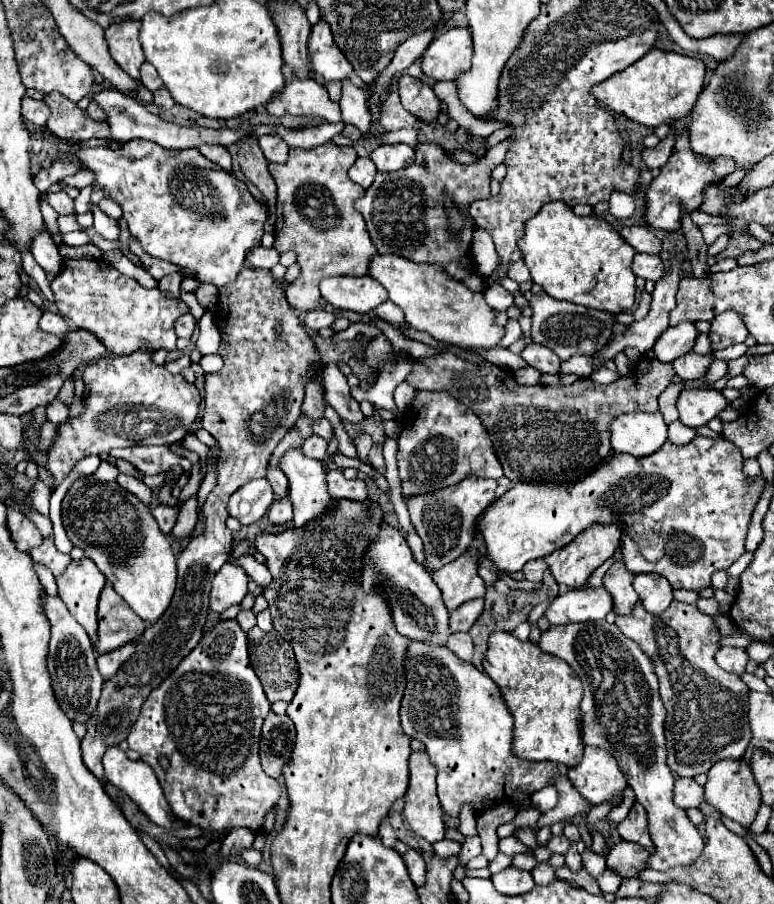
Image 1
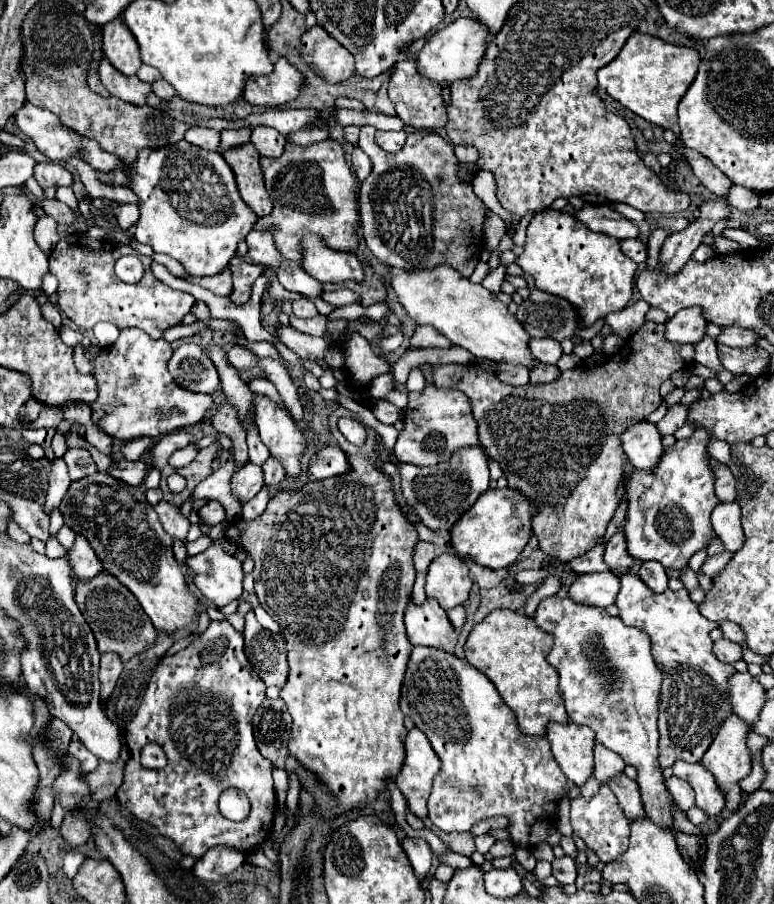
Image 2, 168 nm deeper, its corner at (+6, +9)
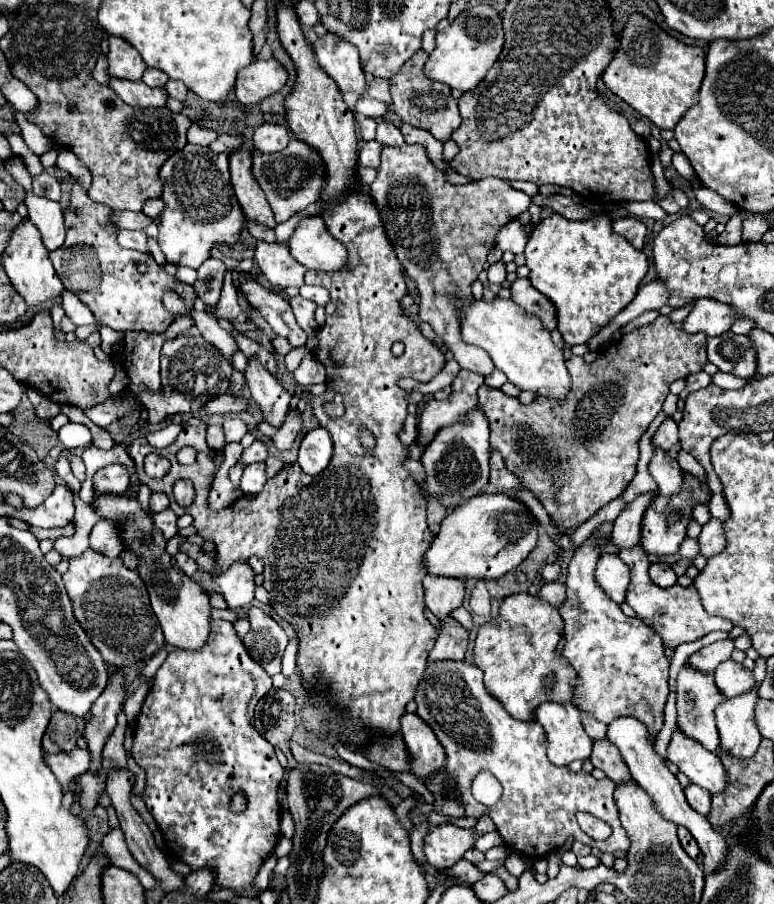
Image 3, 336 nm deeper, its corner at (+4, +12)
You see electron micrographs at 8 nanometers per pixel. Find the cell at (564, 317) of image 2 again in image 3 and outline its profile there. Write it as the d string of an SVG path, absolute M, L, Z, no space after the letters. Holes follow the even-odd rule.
M517 278L511 284L511 300L515 304L519 304L523 310L527 310L529 314L537 316L547 330L557 328L557 308L555 308L555 304L545 294L535 290L529 280Z

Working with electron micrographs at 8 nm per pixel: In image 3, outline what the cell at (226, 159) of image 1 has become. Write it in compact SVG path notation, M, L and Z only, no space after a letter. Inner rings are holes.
M193 124L189 130L187 130L187 140L191 144L199 144L199 146L209 146L211 142L217 140L217 132L213 128L203 128L203 126L197 126Z

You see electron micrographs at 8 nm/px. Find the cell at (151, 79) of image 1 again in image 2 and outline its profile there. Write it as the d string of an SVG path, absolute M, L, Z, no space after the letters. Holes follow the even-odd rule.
M141 65L139 71L137 71L137 77L141 81L147 81L147 83L153 83L157 79L161 79L161 73L155 69L155 67L149 67L149 65Z

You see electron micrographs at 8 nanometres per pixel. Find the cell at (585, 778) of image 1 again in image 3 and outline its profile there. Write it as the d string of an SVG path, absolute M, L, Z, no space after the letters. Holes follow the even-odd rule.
M545 702L537 708L535 712L535 718L537 722L545 728L547 732L547 756L549 760L555 764L555 766L567 766L569 762L573 760L589 760L591 756L591 748L593 748L593 742L591 738L585 734L583 730L583 722L581 722L581 714L579 710L567 702L567 704L557 704L557 702Z

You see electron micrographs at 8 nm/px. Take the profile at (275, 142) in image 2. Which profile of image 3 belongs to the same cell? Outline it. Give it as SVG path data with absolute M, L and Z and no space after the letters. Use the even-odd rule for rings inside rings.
M261 124L253 134L253 142L259 152L265 152L265 154L279 152L289 144L289 132L285 126Z

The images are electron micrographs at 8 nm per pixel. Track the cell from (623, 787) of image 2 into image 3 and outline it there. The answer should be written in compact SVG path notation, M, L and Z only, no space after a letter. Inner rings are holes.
M593 742L593 754L591 754L591 764L607 774L609 780L615 784L629 782L629 770L625 766L625 760L621 758L619 750L611 742Z

